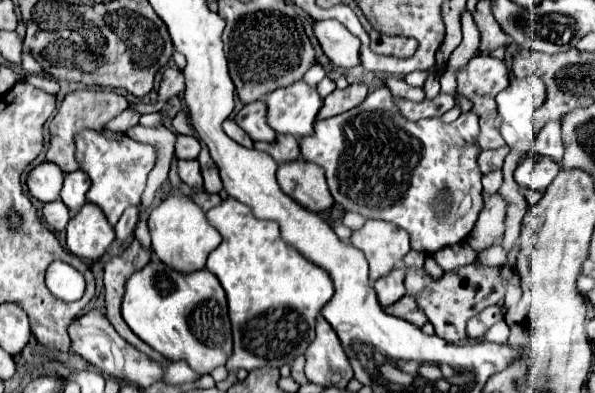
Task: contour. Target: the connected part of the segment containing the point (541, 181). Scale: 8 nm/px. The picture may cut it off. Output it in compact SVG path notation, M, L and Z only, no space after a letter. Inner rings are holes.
M532 154L520 162L520 166L514 172L514 180L522 188L532 188L532 190L544 192L552 184L552 180L556 178L558 172L560 172L560 166L552 158Z

